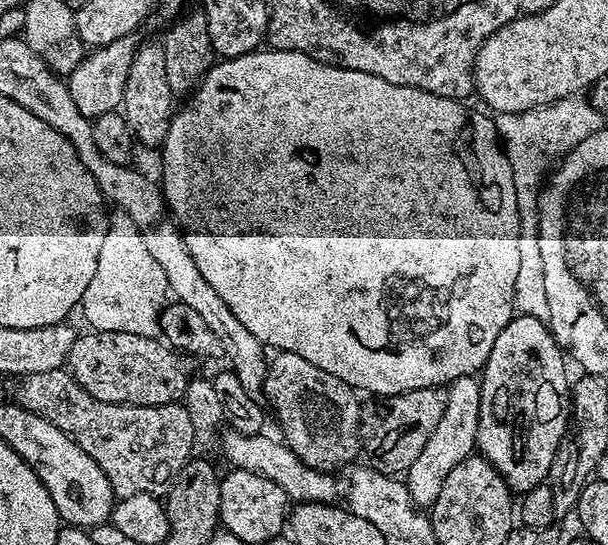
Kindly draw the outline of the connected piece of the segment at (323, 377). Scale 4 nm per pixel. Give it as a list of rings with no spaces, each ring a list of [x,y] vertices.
[[[278,351],[273,356],[268,361],[268,385],[270,381],[270,397],[282,424],[280,437],[284,444],[313,469],[342,471],[357,462],[363,448],[360,435],[364,405],[358,402],[356,390],[300,355]]]

